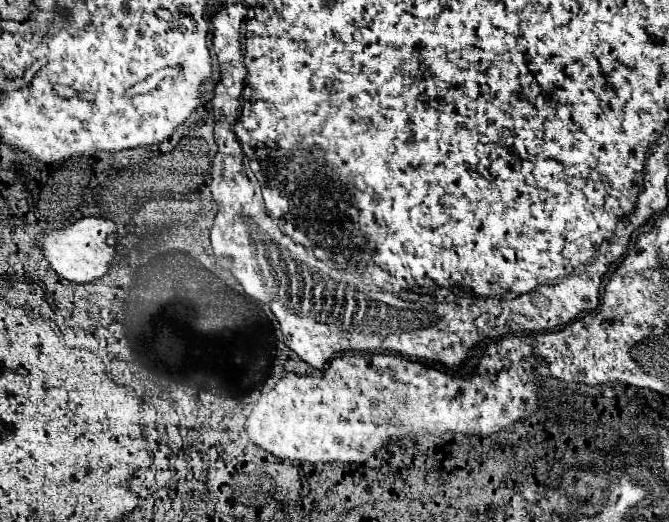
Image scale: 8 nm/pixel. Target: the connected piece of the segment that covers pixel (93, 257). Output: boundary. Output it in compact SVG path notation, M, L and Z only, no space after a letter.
M80 218L60 230L42 230L34 244L60 278L70 282L92 282L106 274L108 264L114 258L116 224L106 218Z

